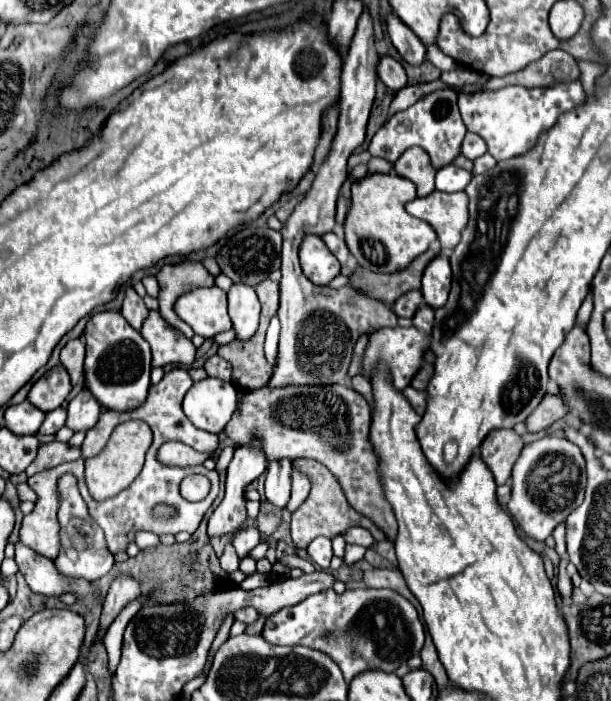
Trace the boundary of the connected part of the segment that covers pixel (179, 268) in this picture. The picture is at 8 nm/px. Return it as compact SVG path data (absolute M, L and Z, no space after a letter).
M182 262L182 264L166 264L160 268L156 274L158 284L160 284L160 314L166 318L166 322L180 330L186 338L192 338L194 332L192 328L178 318L174 312L174 302L178 296L198 288L198 286L212 286L214 276L204 268L202 262Z

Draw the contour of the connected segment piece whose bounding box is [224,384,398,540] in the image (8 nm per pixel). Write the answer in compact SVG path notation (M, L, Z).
M346 384L332 386L282 386L258 388L242 396L238 410L226 424L224 432L236 446L252 442L262 444L266 462L282 458L314 458L322 462L342 484L348 502L364 516L376 522L388 536L396 536L396 518L390 502L384 496L380 480L380 460L370 442L372 412L364 396Z

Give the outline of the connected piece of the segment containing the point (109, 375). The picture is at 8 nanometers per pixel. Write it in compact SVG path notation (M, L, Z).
M118 310L94 314L84 330L86 338L86 388L110 410L132 410L146 400L150 388L150 346Z

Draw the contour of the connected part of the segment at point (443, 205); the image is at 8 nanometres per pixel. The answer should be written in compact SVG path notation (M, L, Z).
M434 190L430 196L416 198L416 200L408 202L406 204L406 212L412 214L414 218L420 218L420 220L428 222L436 230L442 250L454 250L456 244L460 242L462 230L468 226L468 196L464 192L452 192L452 194L448 194L448 192Z

